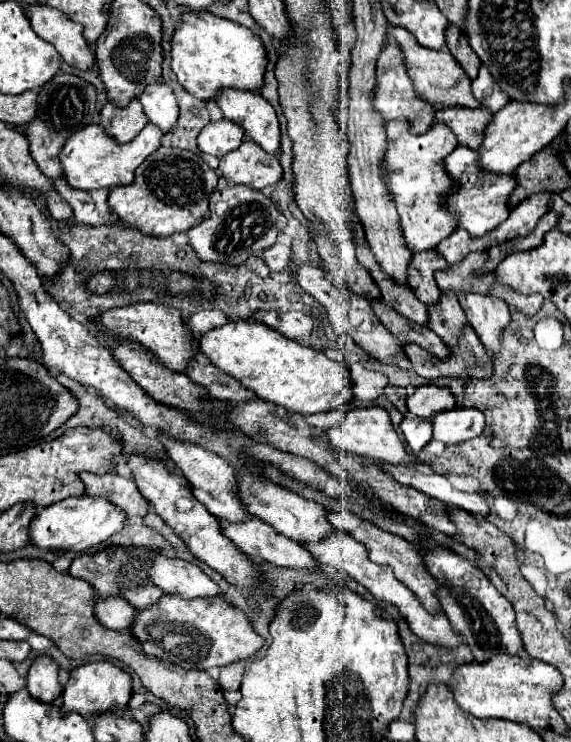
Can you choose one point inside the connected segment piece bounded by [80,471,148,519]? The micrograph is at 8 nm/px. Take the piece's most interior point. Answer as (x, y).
(123, 492)

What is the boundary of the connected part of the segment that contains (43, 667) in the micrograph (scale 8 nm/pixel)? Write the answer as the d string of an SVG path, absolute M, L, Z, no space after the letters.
M40 655L32 661L26 683L28 683L28 691L34 699L44 701L44 703L52 703L60 697L62 693L62 685L58 681L58 663L48 657L48 655Z

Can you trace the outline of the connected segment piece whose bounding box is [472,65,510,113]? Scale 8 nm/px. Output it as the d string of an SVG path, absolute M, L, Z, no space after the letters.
M486 65L480 67L478 77L472 81L472 93L492 113L496 113L498 109L502 109L510 101L510 97L500 89L498 81L492 77L492 73L488 71Z

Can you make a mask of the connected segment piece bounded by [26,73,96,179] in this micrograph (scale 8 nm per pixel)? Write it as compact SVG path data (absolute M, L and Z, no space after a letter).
M58 73L54 77L52 83L44 85L42 91L38 93L38 115L36 121L32 121L28 125L26 137L30 141L30 155L36 161L38 169L48 177L48 179L56 179L56 177L64 177L64 171L60 169L60 161L58 161L58 153L64 145L64 141L76 133L80 127L88 125L94 121L94 105L96 105L96 89L74 75L64 75Z

